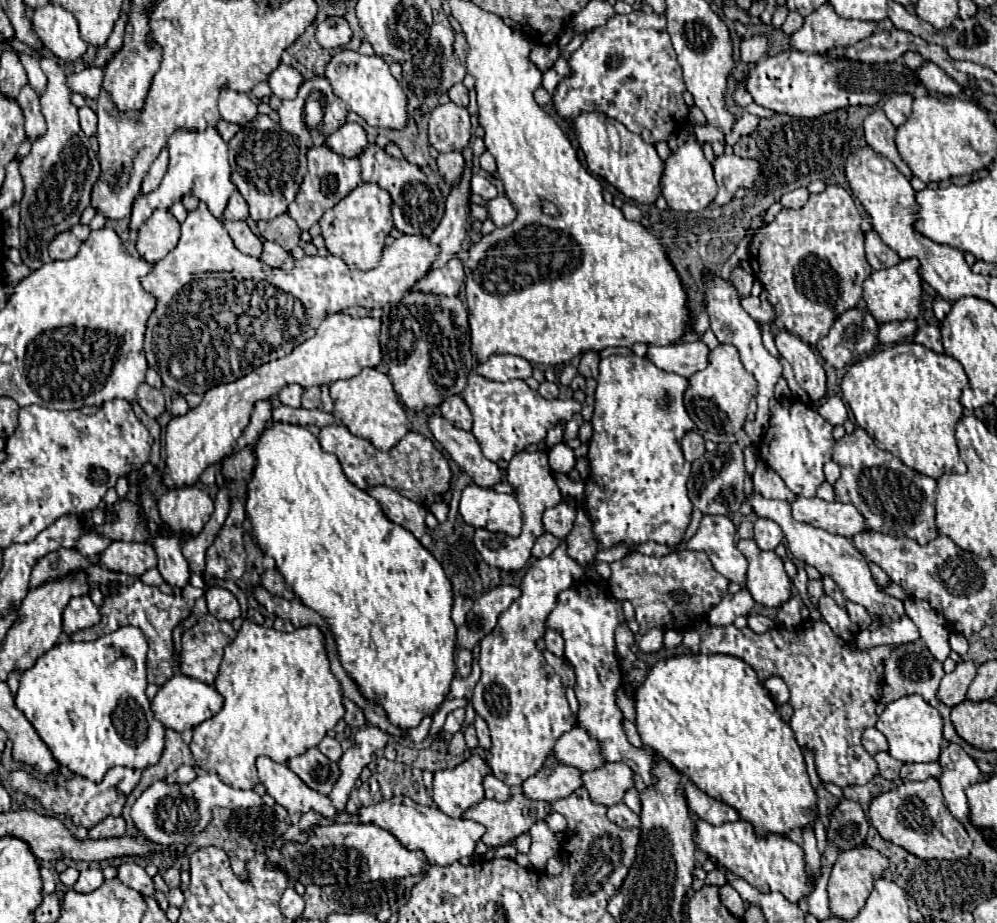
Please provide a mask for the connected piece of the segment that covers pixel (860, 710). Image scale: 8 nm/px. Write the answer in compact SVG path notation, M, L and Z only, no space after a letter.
M705 620L697 622L695 628L701 634L701 654L727 654L727 656L741 658L757 672L757 678L761 682L769 676L781 676L785 680L791 692L789 704L793 706L793 716L789 726L795 732L797 744L813 750L815 766L823 782L833 782L841 788L847 788L855 784L867 784L877 774L877 764L873 756L865 752L861 744L861 734L867 726L875 726L877 722L875 704L879 700L877 688L883 678L881 664L889 658L895 646L877 646L861 652L853 646L853 642L843 642L839 636L835 636L825 620L805 622L801 630L773 628L773 630L767 630L765 634L755 634L749 628L739 630L733 624L723 628L713 628Z

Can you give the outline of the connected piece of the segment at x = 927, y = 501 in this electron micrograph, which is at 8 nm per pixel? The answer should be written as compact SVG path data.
M855 428L853 434L845 434L833 444L833 462L841 468L839 480L833 484L835 500L853 504L865 516L869 530L911 538L921 546L939 536L935 526L935 480L905 466L891 452L877 448L863 428Z

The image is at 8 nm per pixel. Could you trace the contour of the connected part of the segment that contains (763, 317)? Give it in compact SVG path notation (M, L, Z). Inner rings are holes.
M745 296L741 298L741 306L743 310L759 324L767 324L767 322L773 322L775 318L775 310L769 302L761 302L759 298L753 298L753 296Z

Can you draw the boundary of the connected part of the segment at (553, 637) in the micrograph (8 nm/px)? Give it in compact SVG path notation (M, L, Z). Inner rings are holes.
M551 628L545 632L545 644L547 644L547 650L553 652L555 656L563 656L563 646L565 642L561 640L561 632L553 632Z

